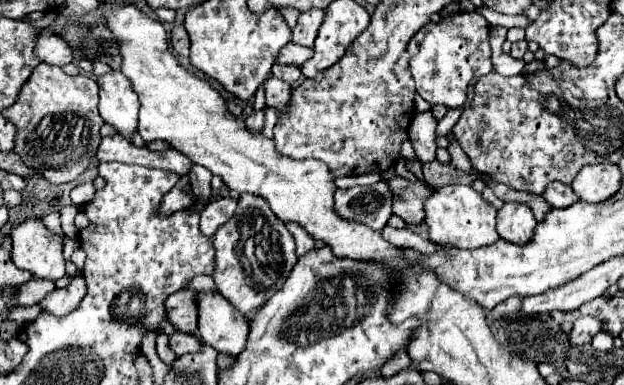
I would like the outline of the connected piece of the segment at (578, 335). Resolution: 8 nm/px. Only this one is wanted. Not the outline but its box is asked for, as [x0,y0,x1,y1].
[570,317,602,347]

